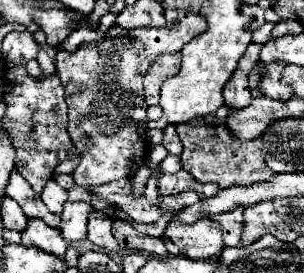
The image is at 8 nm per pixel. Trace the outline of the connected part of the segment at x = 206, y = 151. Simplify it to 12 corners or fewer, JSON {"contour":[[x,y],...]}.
{"contour":[[179,124],[183,170],[219,188],[267,182],[261,138]]}

